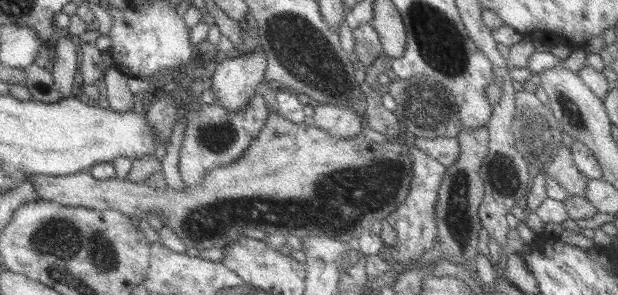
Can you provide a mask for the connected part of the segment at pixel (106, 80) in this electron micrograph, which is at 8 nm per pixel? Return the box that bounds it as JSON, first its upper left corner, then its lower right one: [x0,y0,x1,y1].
[101,67,133,113]

